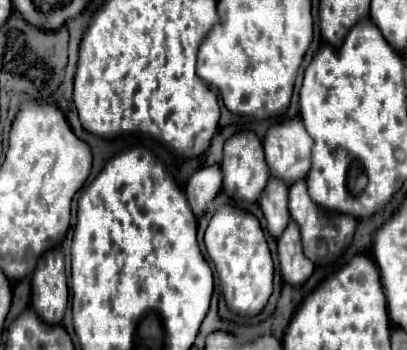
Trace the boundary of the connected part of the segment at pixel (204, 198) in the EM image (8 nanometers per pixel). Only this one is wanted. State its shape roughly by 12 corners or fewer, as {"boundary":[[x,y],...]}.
{"boundary":[[201,168],[185,196],[197,218],[221,190],[221,168]]}

